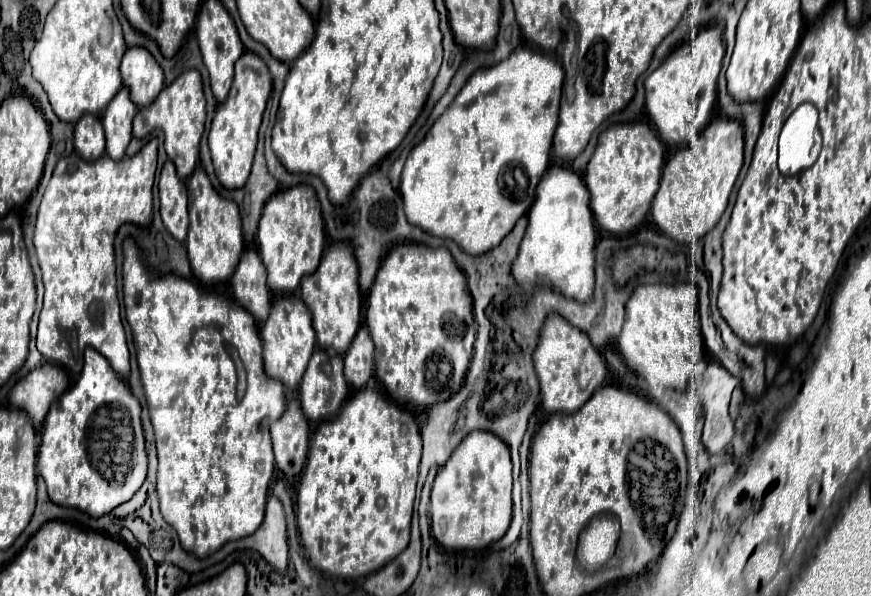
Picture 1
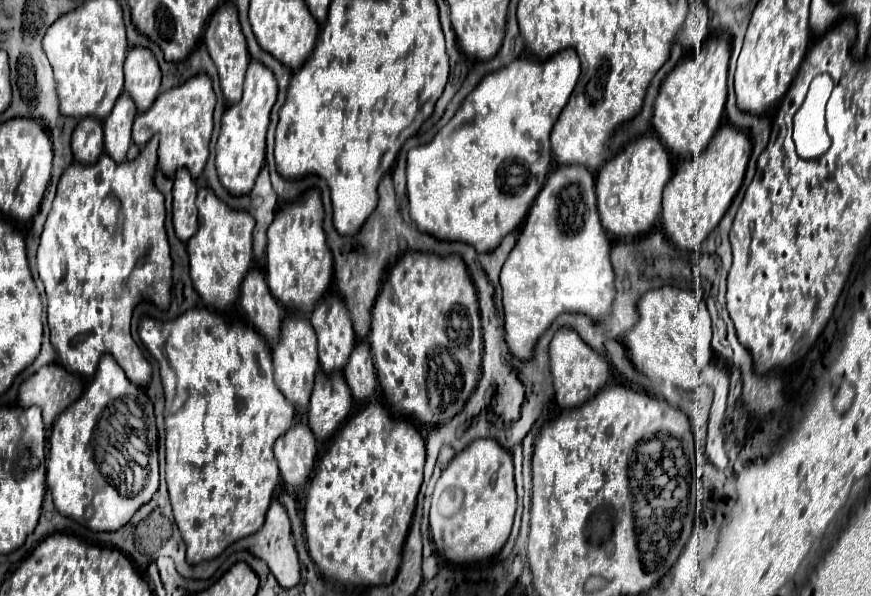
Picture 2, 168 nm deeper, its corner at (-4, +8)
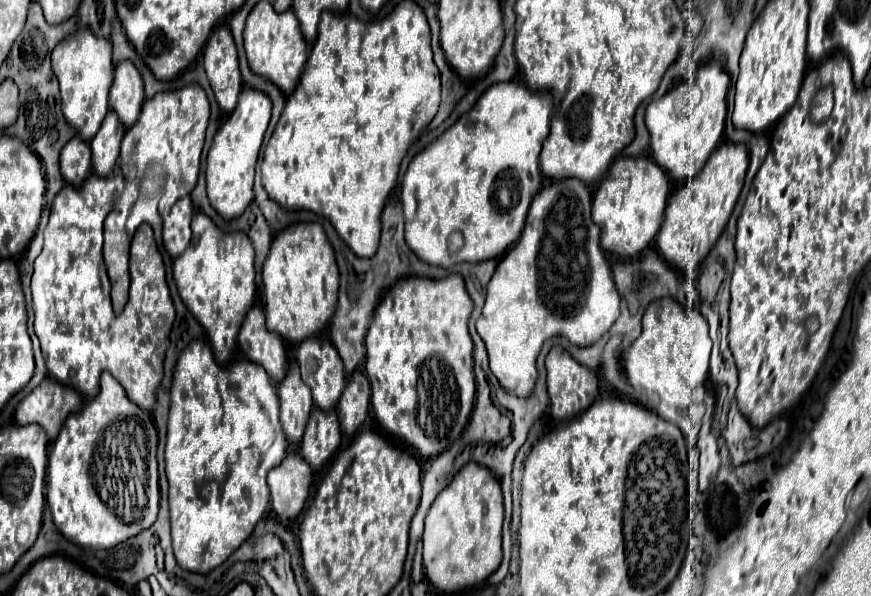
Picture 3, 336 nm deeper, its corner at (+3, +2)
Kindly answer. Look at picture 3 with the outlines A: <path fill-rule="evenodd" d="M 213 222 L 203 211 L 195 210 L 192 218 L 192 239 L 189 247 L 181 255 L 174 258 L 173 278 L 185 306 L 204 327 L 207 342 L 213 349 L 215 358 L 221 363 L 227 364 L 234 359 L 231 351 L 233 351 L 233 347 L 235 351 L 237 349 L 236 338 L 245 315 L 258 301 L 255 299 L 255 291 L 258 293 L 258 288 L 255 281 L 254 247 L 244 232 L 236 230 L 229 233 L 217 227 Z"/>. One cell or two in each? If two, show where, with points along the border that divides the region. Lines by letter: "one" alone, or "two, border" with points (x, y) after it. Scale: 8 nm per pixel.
A: one

